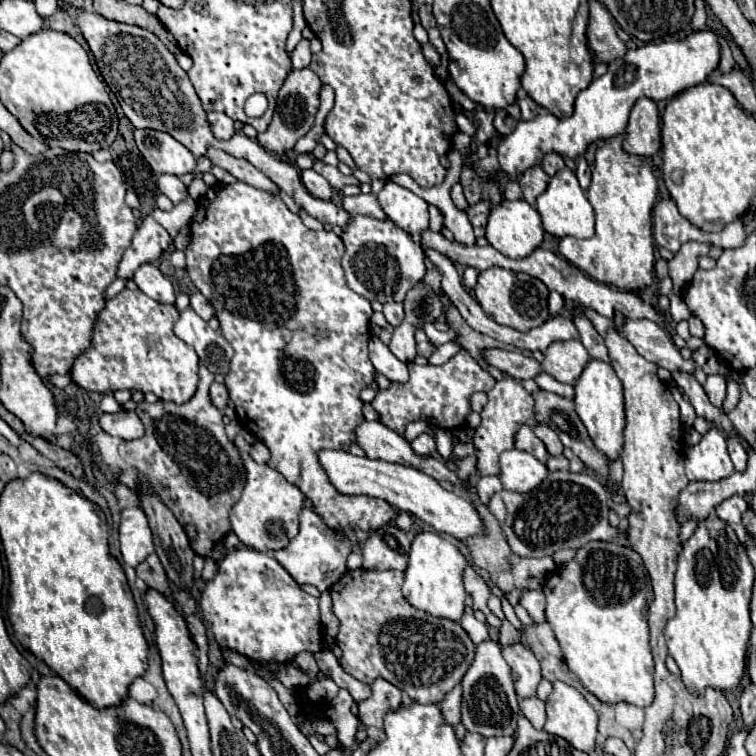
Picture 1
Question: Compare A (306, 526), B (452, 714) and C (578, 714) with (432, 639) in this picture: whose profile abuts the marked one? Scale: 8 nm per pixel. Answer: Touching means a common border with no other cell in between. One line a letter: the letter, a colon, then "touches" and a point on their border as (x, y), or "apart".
A: touches (337, 580)
B: touches (449, 691)
C: apart

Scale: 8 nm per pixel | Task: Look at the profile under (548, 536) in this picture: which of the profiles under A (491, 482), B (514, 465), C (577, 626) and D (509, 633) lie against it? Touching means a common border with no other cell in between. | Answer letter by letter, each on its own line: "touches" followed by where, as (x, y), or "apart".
A: touches (491, 495)
B: touches (526, 491)
C: touches (598, 540)
D: apart

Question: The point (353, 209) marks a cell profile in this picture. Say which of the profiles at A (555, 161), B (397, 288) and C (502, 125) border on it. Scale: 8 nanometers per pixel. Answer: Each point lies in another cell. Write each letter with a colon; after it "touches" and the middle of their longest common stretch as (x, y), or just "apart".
A: apart
B: touches (369, 216)
C: apart

